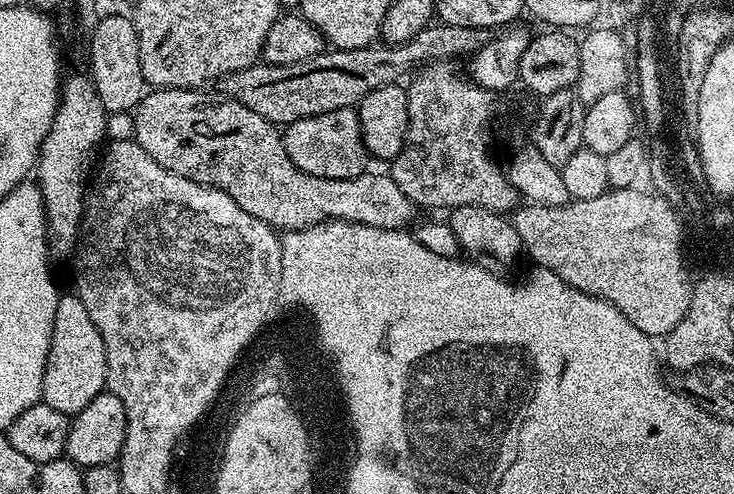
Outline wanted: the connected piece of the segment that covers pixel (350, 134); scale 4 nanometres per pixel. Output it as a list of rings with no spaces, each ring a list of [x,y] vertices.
[[[343,108],[287,125],[282,132],[284,149],[290,154],[290,162],[306,174],[322,178],[354,178],[366,171],[370,157],[364,148],[364,135],[360,125],[360,114],[356,108]]]

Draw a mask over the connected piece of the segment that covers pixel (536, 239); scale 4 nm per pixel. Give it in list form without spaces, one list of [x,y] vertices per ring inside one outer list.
[[[639,187],[630,188],[614,188],[603,192],[598,198],[590,200],[572,200],[562,206],[542,206],[541,204],[529,203],[527,206],[520,206],[515,209],[514,223],[518,230],[518,238],[522,238],[524,243],[524,251],[527,259],[532,259],[533,265],[550,270],[562,278],[564,284],[568,284],[571,288],[577,288],[580,292],[585,292],[591,296],[597,296],[599,300],[604,300],[607,304],[612,304],[619,312],[627,312],[632,320],[640,328],[647,329],[648,332],[664,332],[676,324],[676,320],[680,319],[680,315],[684,312],[685,304],[688,304],[688,286],[685,284],[685,276],[680,272],[680,252],[677,252],[677,227],[673,216],[668,212],[668,208],[664,206],[664,198],[659,194],[653,194],[651,191],[639,192]]]

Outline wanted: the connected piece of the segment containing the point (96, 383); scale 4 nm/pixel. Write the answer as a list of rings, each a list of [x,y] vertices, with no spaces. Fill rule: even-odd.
[[[61,295],[54,314],[52,341],[42,378],[43,403],[54,406],[54,410],[65,412],[71,418],[90,406],[92,399],[105,391],[107,382],[106,346],[102,342],[102,334],[98,334],[98,326],[94,326],[90,319],[90,310],[82,306],[79,296]]]

